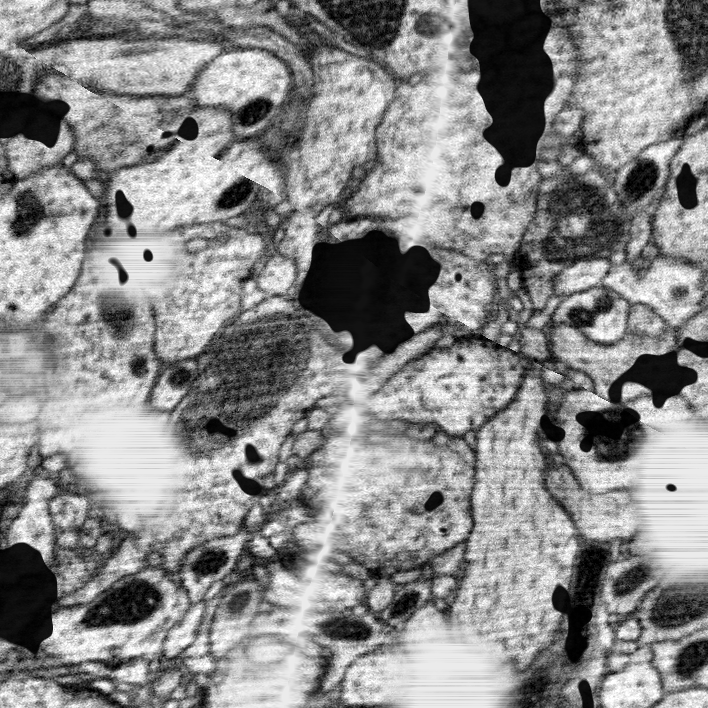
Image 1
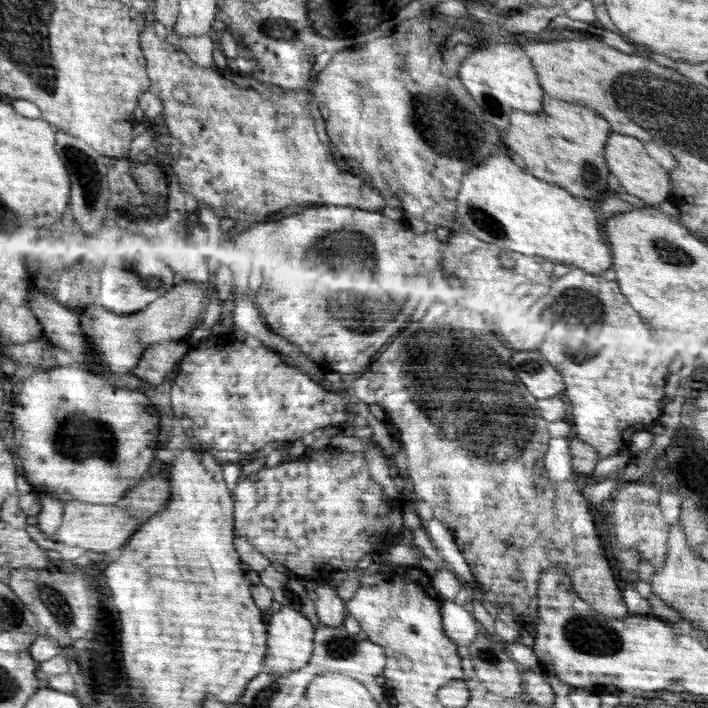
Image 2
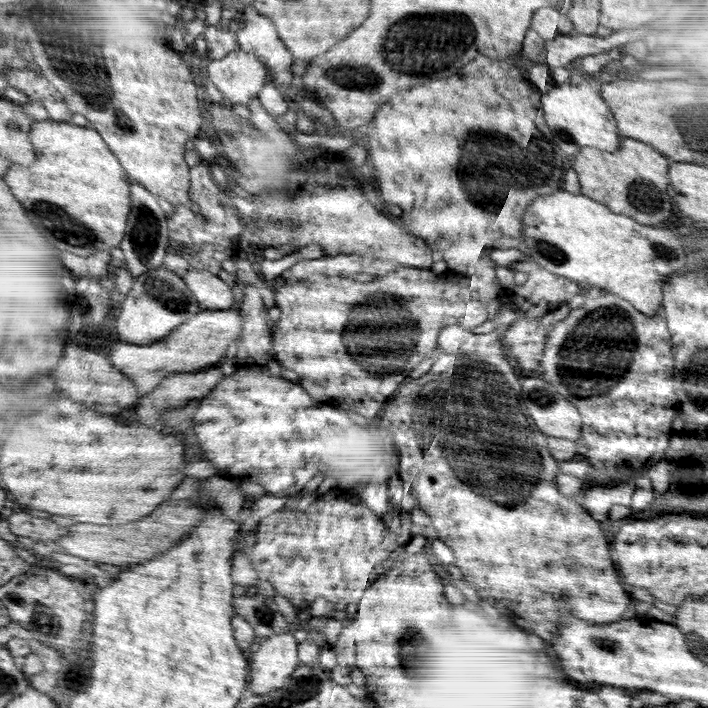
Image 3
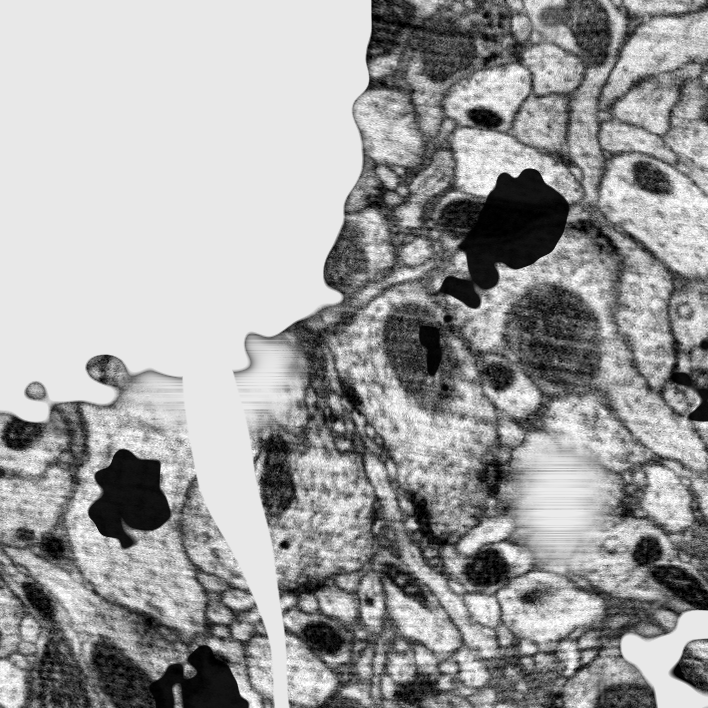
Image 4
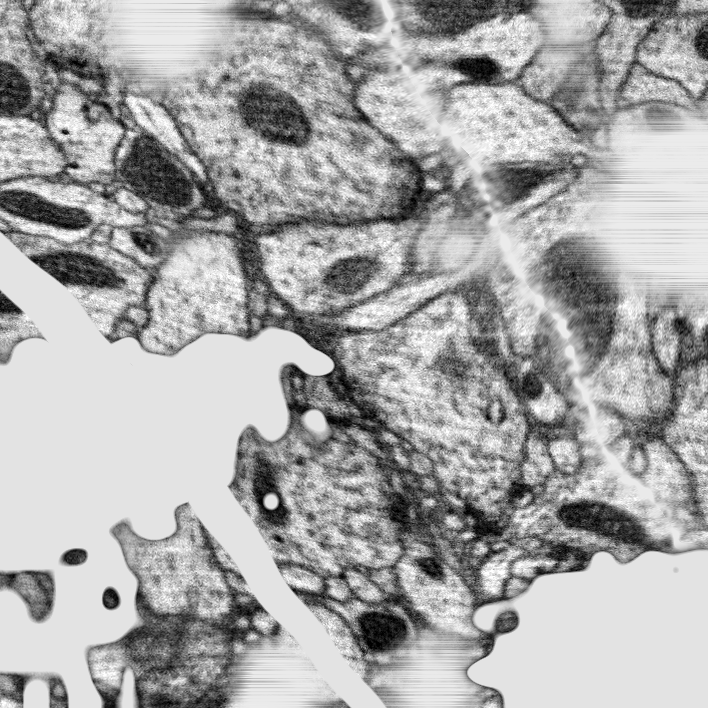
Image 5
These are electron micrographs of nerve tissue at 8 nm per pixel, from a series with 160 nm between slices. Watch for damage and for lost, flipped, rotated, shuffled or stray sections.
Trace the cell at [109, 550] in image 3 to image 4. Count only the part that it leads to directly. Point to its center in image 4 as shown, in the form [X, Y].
[15, 510]

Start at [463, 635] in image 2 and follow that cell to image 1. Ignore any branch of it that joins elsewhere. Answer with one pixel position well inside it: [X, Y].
[345, 636]

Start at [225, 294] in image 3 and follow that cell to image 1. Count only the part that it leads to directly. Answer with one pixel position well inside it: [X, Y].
[587, 274]

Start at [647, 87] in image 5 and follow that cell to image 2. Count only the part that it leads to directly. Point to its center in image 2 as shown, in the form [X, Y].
[641, 176]

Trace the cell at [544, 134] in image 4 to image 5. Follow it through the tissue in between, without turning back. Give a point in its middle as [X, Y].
[548, 71]

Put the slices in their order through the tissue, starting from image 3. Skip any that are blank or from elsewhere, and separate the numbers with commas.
3, 2, 1, 4, 5

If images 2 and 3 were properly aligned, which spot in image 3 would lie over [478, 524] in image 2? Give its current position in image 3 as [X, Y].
[475, 539]

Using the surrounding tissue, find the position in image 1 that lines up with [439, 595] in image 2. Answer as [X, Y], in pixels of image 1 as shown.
[265, 561]

